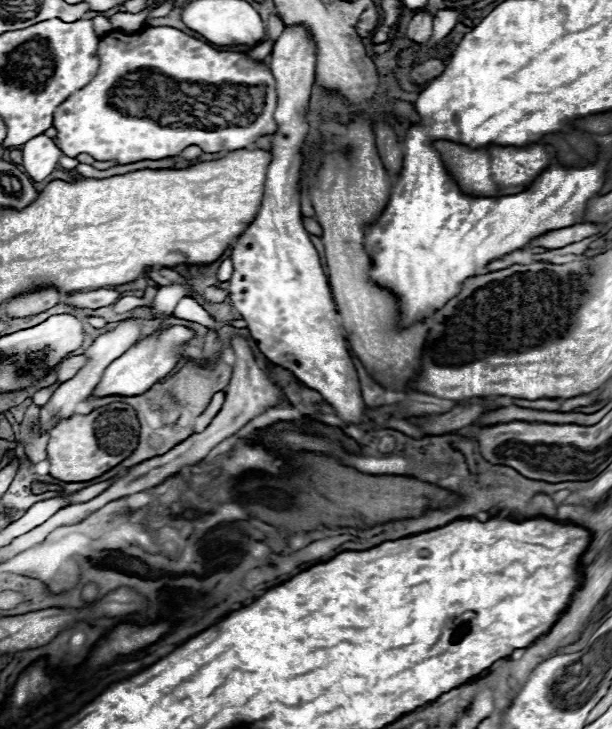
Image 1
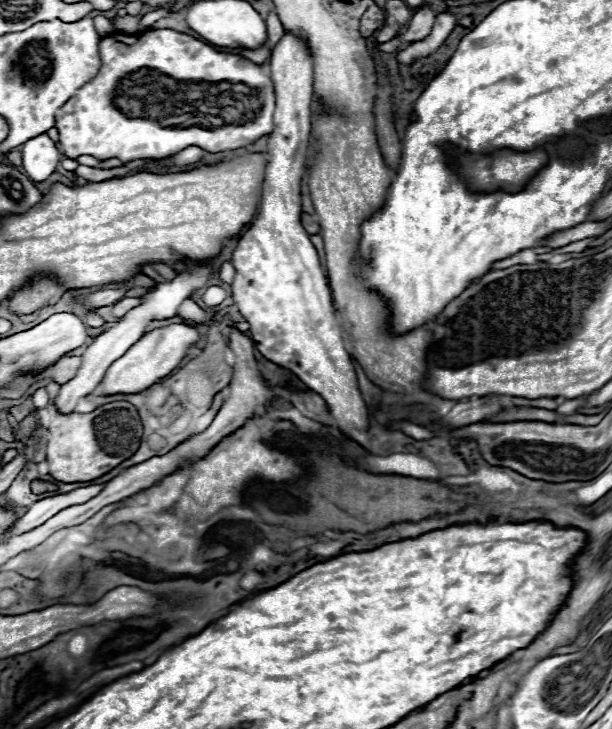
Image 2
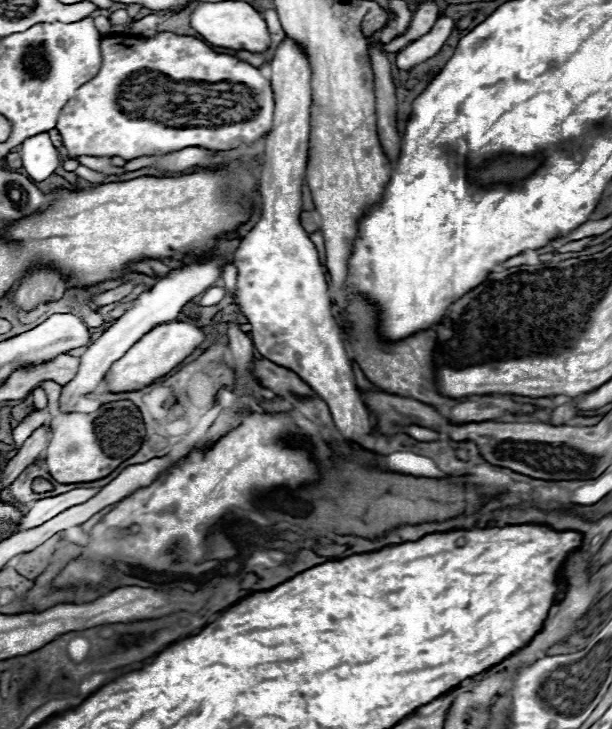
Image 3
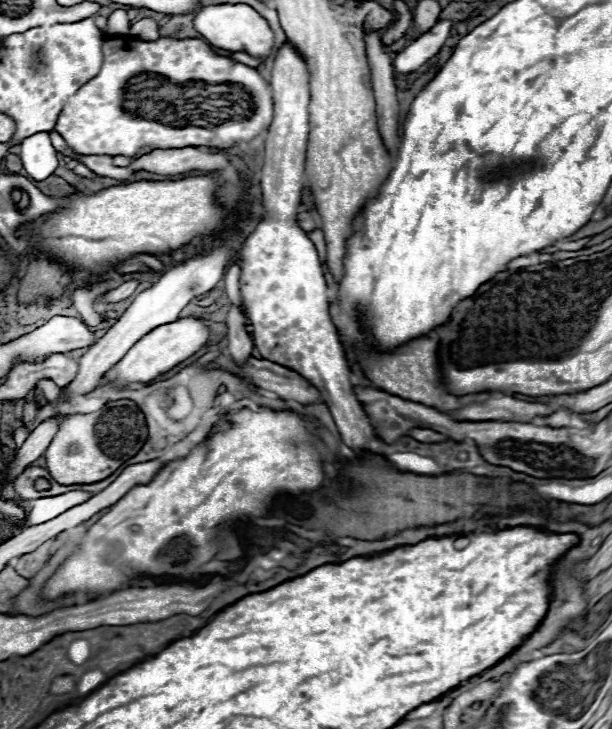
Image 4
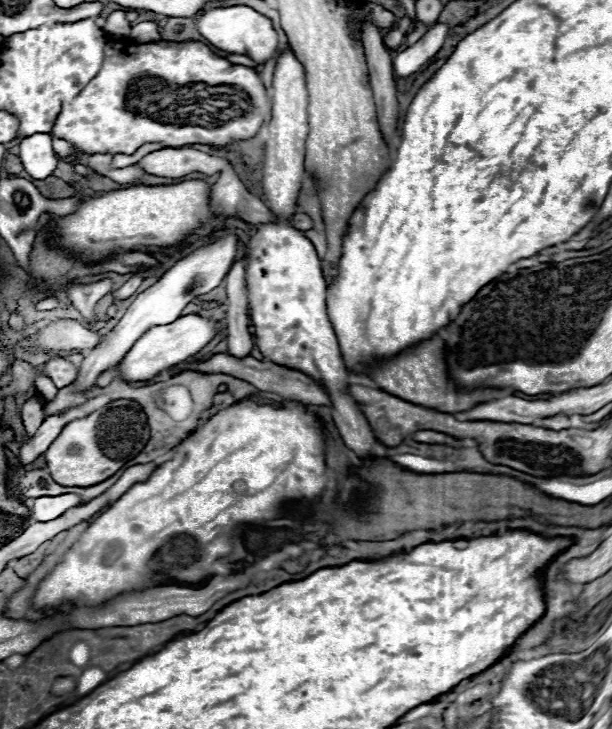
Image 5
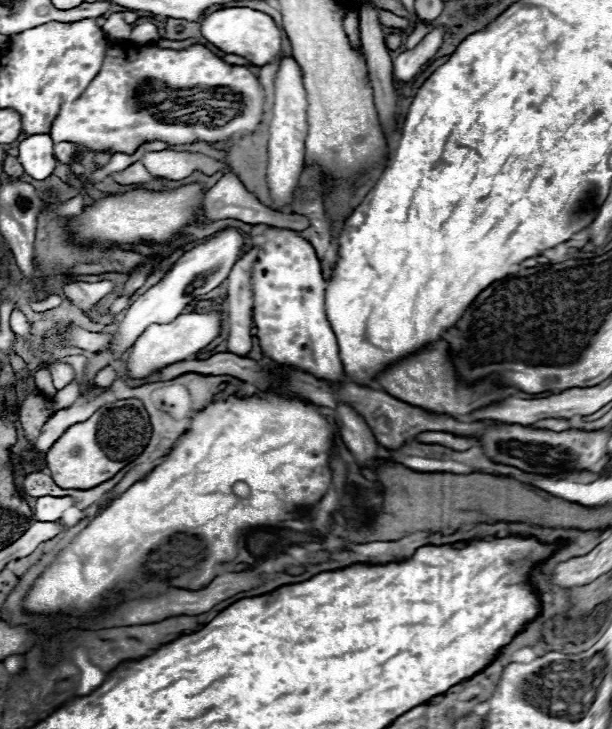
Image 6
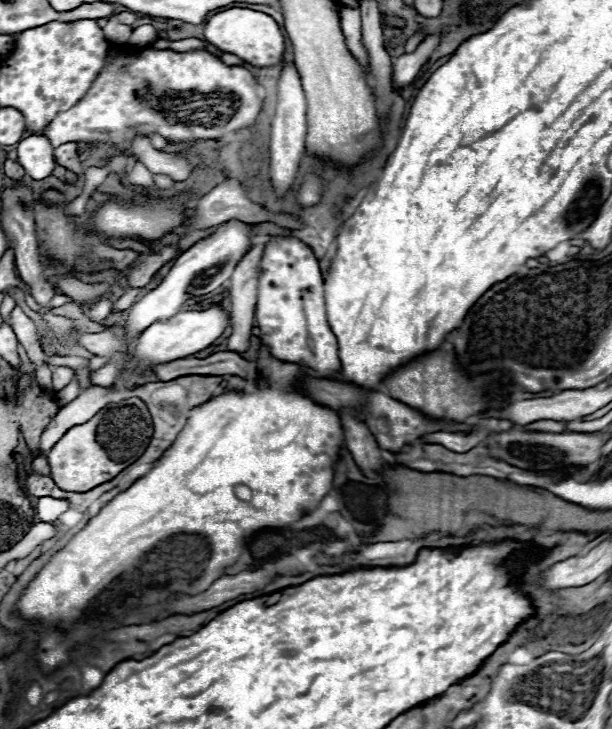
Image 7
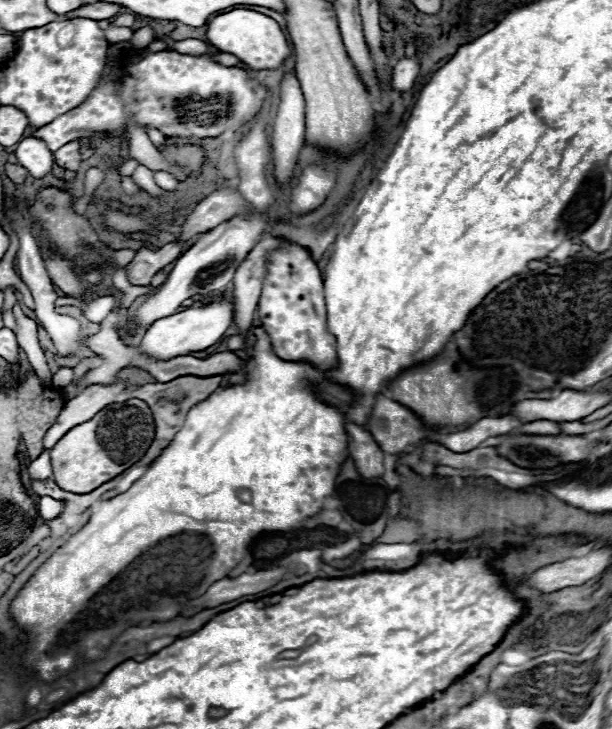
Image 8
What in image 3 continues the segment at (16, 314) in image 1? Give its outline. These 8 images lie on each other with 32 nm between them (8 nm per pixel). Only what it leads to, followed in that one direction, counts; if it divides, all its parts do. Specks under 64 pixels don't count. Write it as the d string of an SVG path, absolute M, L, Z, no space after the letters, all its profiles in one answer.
M32 270L14 294L14 308L18 310L34 310L40 304L60 300L66 290L66 282L56 270Z

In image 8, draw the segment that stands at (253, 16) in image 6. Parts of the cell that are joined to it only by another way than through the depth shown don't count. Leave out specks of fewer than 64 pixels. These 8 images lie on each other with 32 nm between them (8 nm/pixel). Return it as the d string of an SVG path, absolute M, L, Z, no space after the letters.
M232 8L228 12L220 12L212 16L206 24L206 36L212 46L216 46L220 52L234 54L240 58L248 68L254 70L274 70L284 64L286 56L290 54L290 48L286 44L284 32L278 26L276 20L268 18L266 14L254 12L254 10L244 10L244 8Z

